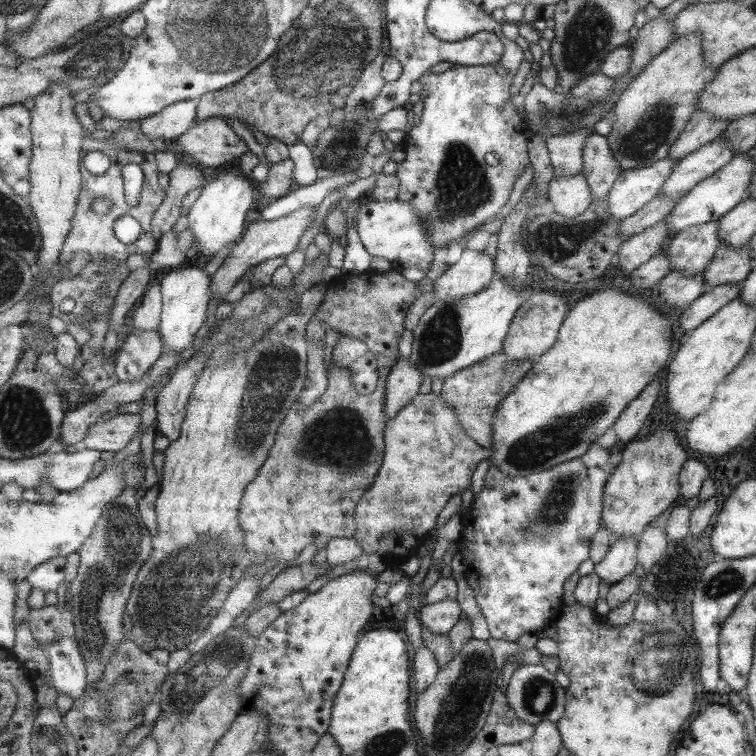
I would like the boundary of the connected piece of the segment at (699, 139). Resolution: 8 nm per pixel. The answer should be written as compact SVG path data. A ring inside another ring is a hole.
M697 110L667 157L672 160L682 160L688 154L692 154L694 150L717 139L722 132L727 130L732 121L720 121L715 117L704 110Z

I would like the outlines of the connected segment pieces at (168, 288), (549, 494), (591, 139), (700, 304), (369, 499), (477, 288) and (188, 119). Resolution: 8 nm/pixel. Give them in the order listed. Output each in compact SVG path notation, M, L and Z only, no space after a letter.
M204 261L198 266L182 267L176 272L166 271L160 277L162 290L163 311L159 324L158 336L164 340L164 349L180 352L193 346L194 334L202 328L206 321L206 310L210 304L212 276L204 272Z
M594 443L584 455L529 476L504 476L501 469L490 465L484 489L465 515L464 538L458 551L463 558L463 579L486 617L492 638L517 642L524 632L534 633L556 622L562 609L562 586L589 558L590 542L603 522L604 484L612 474L608 460L608 450Z
M596 132L588 135L584 145L583 174L590 184L590 194L594 199L604 200L622 168L610 150L607 137Z
M722 284L709 288L705 294L699 296L694 302L683 309L678 319L680 330L689 334L695 328L698 328L704 320L716 314L722 306L728 302L739 298L741 284Z
M432 393L418 394L410 404L394 418L387 421L385 428L385 460L377 481L362 496L357 505L357 531L353 537L364 553L382 554L388 570L399 567L401 562L416 555L418 548L424 545L426 534L434 528L440 510L452 496L462 495L470 484L470 476L482 460L492 457L491 449L482 448L462 428L457 410L450 408L441 395Z
M464 249L460 259L434 283L434 302L457 300L485 290L496 278L497 262L483 251Z
M180 100L157 115L141 121L141 132L150 140L173 143L195 125L198 100Z

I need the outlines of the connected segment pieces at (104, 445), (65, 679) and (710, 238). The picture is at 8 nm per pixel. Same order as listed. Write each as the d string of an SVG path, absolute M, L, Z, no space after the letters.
M115 414L108 421L101 418L90 426L81 447L92 451L118 452L139 432L142 418L140 414Z
M56 638L56 642L42 644L41 648L49 659L51 682L58 694L68 694L74 700L83 696L89 674L78 640Z
M710 220L671 236L663 248L670 260L670 271L684 276L703 273L721 244L718 223L720 220Z

